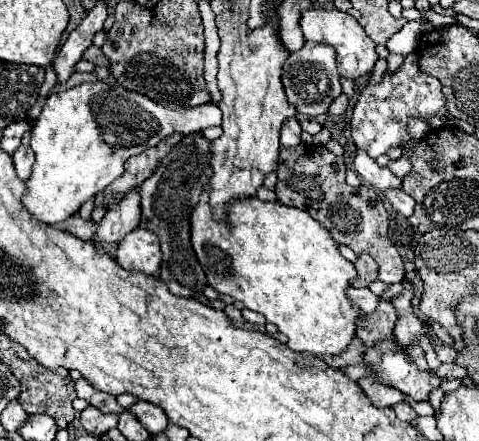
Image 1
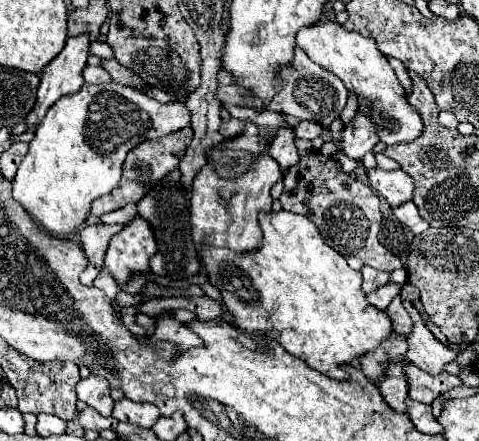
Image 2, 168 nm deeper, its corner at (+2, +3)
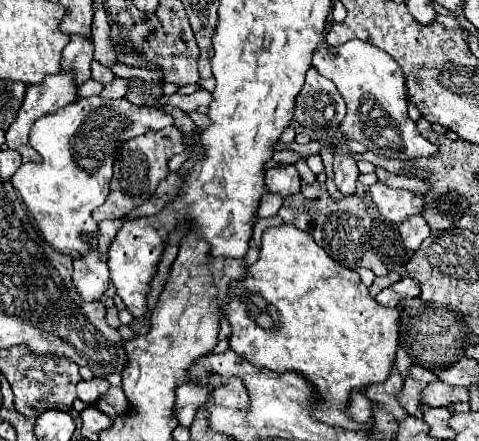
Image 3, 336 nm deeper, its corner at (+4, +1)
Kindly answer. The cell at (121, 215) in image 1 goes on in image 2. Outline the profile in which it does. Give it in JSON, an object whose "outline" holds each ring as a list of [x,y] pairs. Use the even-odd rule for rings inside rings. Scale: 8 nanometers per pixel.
{"outline":[[[92,225],[92,227],[84,227],[80,231],[80,243],[84,249],[84,255],[88,259],[88,267],[86,271],[80,275],[80,281],[84,285],[92,285],[94,279],[98,277],[98,273],[104,267],[104,255],[108,249],[108,241],[112,235],[116,235],[124,225]]]}

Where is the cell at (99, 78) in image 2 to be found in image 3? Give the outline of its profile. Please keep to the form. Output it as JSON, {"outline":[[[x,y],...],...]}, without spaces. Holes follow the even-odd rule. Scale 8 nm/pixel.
{"outline":[[[90,79],[90,81],[84,81],[80,87],[78,87],[78,95],[80,97],[88,97],[88,95],[100,95],[100,91],[104,89],[104,83],[96,81],[96,79]]]}

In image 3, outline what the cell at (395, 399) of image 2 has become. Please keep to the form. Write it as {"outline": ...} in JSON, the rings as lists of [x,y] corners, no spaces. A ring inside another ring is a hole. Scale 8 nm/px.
{"outline":[[[410,365],[410,375],[404,379],[402,393],[398,393],[398,403],[410,415],[418,417],[420,415],[420,393],[430,381],[436,381],[436,379],[438,377],[432,371],[422,369],[420,365]]]}

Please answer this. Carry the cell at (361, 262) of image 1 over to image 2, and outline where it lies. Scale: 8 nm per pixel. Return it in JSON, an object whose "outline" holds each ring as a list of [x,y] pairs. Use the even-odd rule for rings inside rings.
{"outline":[[[364,267],[362,269],[362,277],[364,277],[364,283],[362,283],[362,289],[364,293],[370,293],[370,291],[376,291],[378,287],[386,285],[390,281],[390,273],[386,271],[378,271],[378,269],[372,269],[372,267]]]}

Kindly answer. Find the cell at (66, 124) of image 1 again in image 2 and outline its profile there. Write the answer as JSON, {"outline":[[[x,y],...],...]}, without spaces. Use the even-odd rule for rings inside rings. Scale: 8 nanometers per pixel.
{"outline":[[[118,83],[84,85],[76,95],[58,99],[38,125],[30,151],[18,165],[12,195],[56,237],[72,235],[86,223],[94,199],[110,193],[122,175],[126,153],[146,139],[180,131],[190,123],[184,103],[160,103]]]}

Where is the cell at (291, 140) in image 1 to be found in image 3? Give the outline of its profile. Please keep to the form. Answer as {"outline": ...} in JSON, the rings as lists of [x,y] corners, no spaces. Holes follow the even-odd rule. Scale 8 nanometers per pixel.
{"outline":[[[294,165],[274,167],[274,169],[266,171],[266,187],[268,187],[268,191],[288,197],[288,195],[300,191],[300,175]]]}

